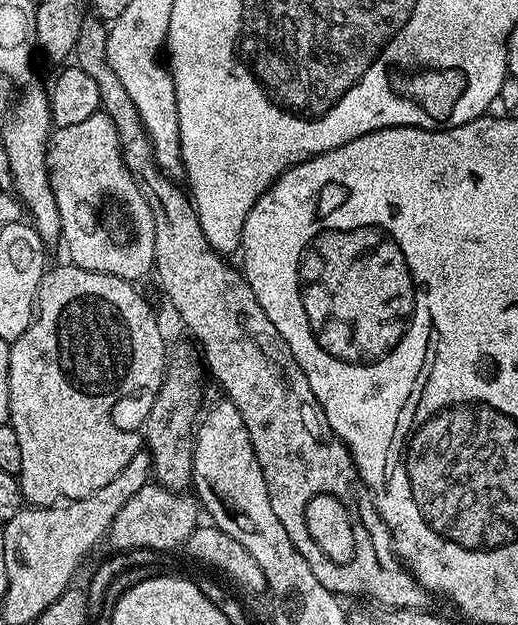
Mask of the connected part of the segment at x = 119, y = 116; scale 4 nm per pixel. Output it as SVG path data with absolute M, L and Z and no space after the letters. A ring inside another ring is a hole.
M85 19L82 30L78 34L75 63L94 82L98 82L100 103L102 110L114 122L120 139L120 149L124 155L126 166L138 182L142 194L152 211L154 218L154 276L160 279L160 288L168 295L174 311L180 315L180 320L192 331L194 339L200 343L199 351L202 353L203 363L216 375L218 383L224 387L223 395L242 414L242 422L250 434L250 442L254 446L254 454L262 466L262 474L266 482L266 490L270 494L270 506L274 514L282 522L286 534L290 534L290 542L294 542L294 550L306 558L310 570L318 577L318 582L326 586L326 590L336 593L337 597L364 596L380 602L389 609L425 609L429 604L430 594L413 578L412 573L404 567L395 548L392 547L392 535L386 522L376 511L376 502L368 485L360 482L355 489L352 485L360 480L360 471L348 453L348 447L337 436L332 435L330 422L326 422L326 414L314 398L314 390L310 390L310 382L306 374L298 366L294 354L290 354L290 346L274 330L274 322L266 318L266 310L258 306L258 298L254 298L254 290L250 290L248 281L239 271L236 272L228 265L229 261L218 252L213 252L206 242L206 234L202 234L202 226L196 217L196 210L192 206L189 193L179 183L173 182L164 175L164 171L156 164L152 153L152 143L146 134L144 124L140 121L138 110L134 102L130 102L130 94L126 94L122 82L118 82L118 74L108 65L106 42L108 41L108 28L99 19ZM304 480L308 480L308 492L316 492L316 488L336 488L337 492L344 492L340 500L347 505L352 517L353 542L355 555L347 564L332 563L319 548L317 542L307 530L306 518L300 520L300 492L304 492Z

